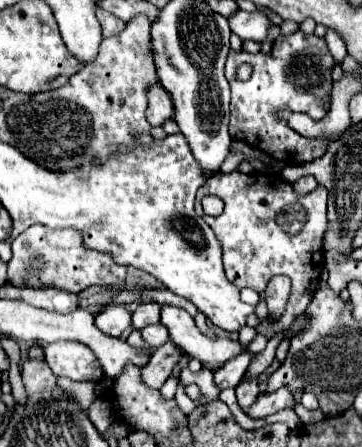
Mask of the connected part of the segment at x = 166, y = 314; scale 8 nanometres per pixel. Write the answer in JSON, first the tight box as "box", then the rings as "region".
{"box":[160,306,246,368],"region":[[[162,306],[160,318],[170,332],[170,340],[182,346],[182,350],[188,356],[198,358],[202,364],[212,364],[220,368],[232,356],[246,352],[236,340],[228,340],[228,338],[208,340],[206,336],[202,336],[194,324],[194,318],[184,308]]]}

